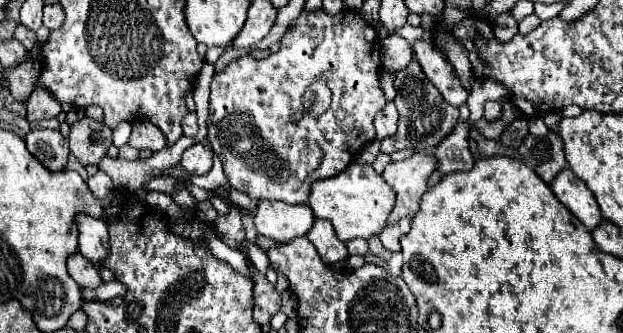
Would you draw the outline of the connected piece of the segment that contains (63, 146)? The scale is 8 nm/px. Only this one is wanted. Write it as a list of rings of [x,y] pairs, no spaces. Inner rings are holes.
[[[30,130],[24,140],[30,154],[36,156],[48,170],[64,170],[70,150],[68,140],[58,130]]]

